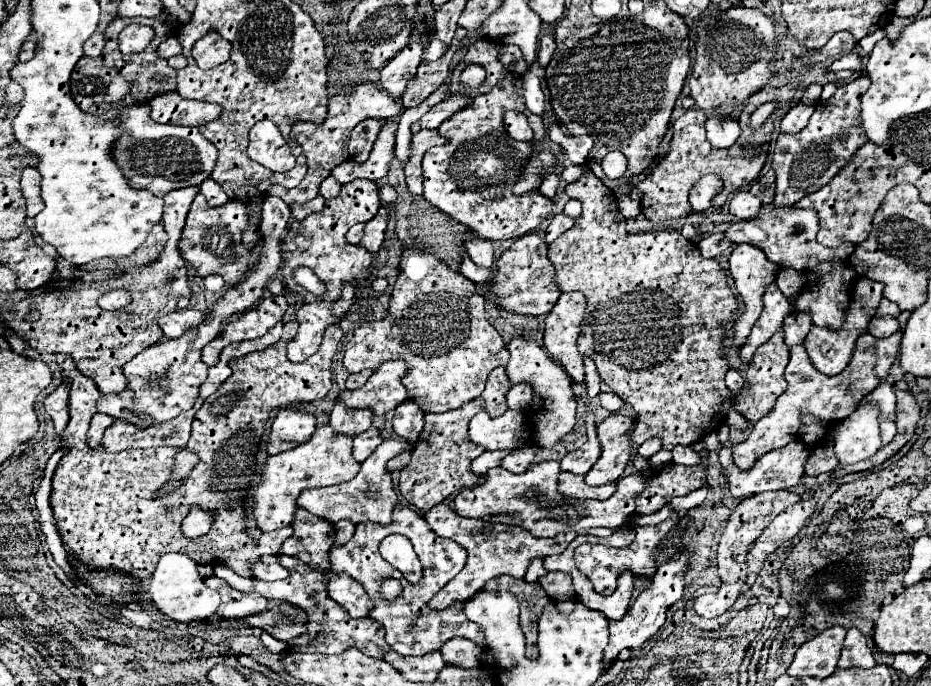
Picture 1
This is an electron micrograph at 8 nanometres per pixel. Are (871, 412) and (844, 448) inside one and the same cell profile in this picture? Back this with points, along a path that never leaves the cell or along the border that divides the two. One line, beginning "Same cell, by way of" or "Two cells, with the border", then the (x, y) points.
Same cell, by way of (855, 431)

